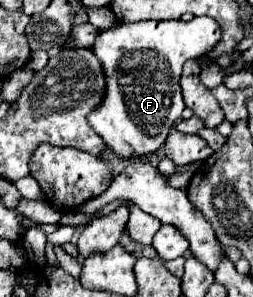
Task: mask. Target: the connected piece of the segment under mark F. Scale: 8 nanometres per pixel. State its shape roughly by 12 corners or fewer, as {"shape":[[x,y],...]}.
{"shape":[[212,17],[138,21],[90,47],[106,95],[88,115],[118,159],[156,153],[184,111],[184,61]]}

